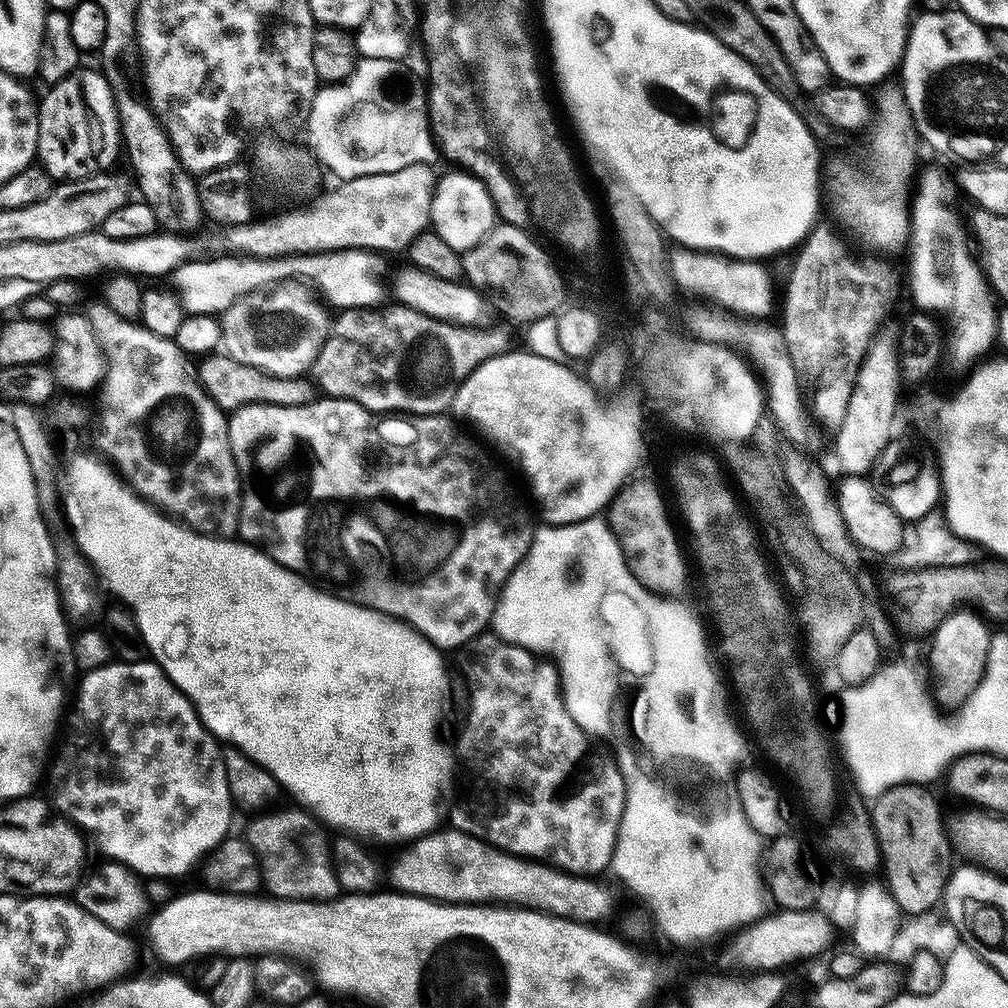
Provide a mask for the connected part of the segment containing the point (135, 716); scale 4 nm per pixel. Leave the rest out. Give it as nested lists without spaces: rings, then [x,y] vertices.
[[[145,658],[143,660],[134,660],[131,662],[111,662],[106,665],[102,665],[98,669],[92,671],[85,671],[78,680],[78,687],[74,692],[74,700],[76,696],[76,709],[72,712],[72,729],[68,732],[68,737],[64,740],[64,745],[60,748],[60,757],[56,760],[56,765],[51,765],[50,776],[52,772],[52,796],[50,795],[51,803],[54,805],[57,813],[63,814],[72,820],[73,823],[79,824],[81,827],[86,828],[88,826],[92,831],[98,835],[98,838],[102,844],[102,848],[109,861],[122,864],[125,868],[131,868],[136,873],[137,877],[140,878],[151,878],[151,877],[167,877],[177,878],[183,872],[188,872],[192,867],[199,865],[201,861],[207,857],[208,853],[213,852],[223,840],[229,839],[230,832],[228,827],[232,824],[232,808],[234,809],[234,801],[230,794],[230,786],[228,785],[228,779],[226,778],[226,766],[224,765],[224,754],[222,751],[221,741],[217,740],[211,732],[208,731],[208,727],[202,721],[200,721],[199,714],[196,713],[196,707],[193,706],[192,702],[186,698],[186,694],[182,694],[182,690],[178,690],[178,686],[174,686],[174,682],[168,677],[168,675],[160,669],[160,665],[153,662],[151,659]]]

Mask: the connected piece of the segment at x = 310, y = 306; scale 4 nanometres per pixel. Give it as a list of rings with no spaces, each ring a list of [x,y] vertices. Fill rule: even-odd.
[[[281,282],[267,290],[251,292],[234,301],[219,317],[223,351],[246,366],[262,370],[267,376],[303,377],[328,341],[330,315],[327,311],[329,309],[322,303],[321,297],[304,282]]]

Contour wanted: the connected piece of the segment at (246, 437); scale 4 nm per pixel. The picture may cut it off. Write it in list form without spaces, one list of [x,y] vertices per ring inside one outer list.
[[[317,398],[302,406],[274,406],[273,404],[244,404],[228,416],[230,450],[234,454],[236,469],[240,472],[242,495],[240,498],[241,541],[259,546],[283,568],[298,572],[308,578],[325,576],[327,587],[335,590],[345,600],[353,600],[370,610],[378,610],[395,620],[403,620],[423,634],[430,643],[441,650],[460,648],[468,644],[483,628],[492,622],[496,601],[516,565],[530,550],[534,523],[522,497],[516,493],[508,476],[488,460],[488,452],[472,436],[455,428],[444,414],[405,418],[400,414],[377,414],[363,408],[353,400]]]

